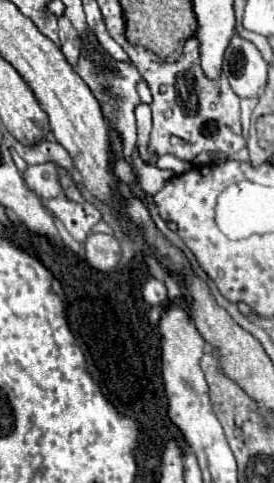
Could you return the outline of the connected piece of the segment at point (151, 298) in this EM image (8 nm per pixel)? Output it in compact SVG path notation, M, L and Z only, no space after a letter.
M150 278L142 288L142 296L144 296L146 304L150 304L150 306L158 306L158 304L166 302L166 286L164 286L164 282L156 280L156 278Z

